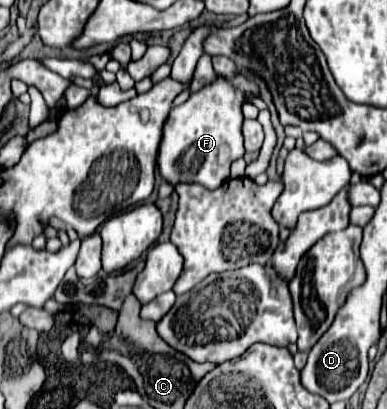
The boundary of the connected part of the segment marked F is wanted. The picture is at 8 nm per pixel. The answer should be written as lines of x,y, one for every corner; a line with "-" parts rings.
242,74
230,80
218,76
214,84
190,94
182,106
170,110
156,154
156,168
164,182
172,186
184,182
218,188
226,178
230,178
230,164
244,156
240,106
246,92
258,94
256,86
250,84

